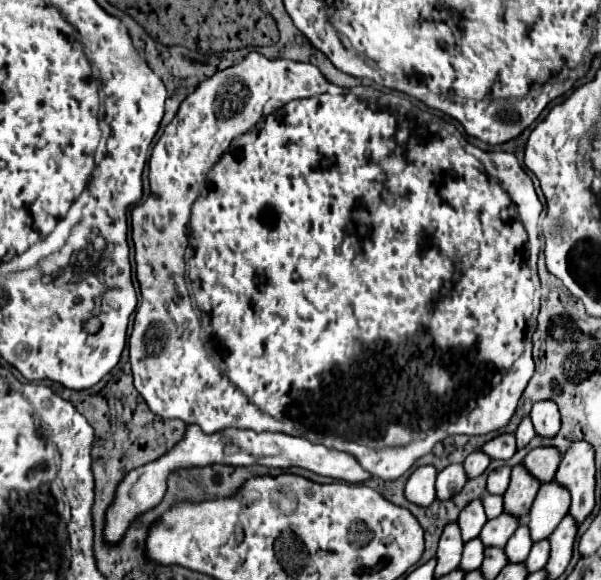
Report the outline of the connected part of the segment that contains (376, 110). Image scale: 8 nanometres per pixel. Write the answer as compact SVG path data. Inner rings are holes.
M251 52L239 64L227 70L221 70L215 76L201 82L199 88L183 100L177 116L165 126L159 142L153 148L153 154L149 160L149 198L145 202L139 202L131 210L131 228L133 228L131 236L135 244L135 264L137 264L135 274L141 286L143 300L135 314L133 334L129 336L129 362L133 368L137 392L145 398L151 412L161 418L179 418L187 424L199 422L201 430L205 430L207 434L213 434L223 428L249 428L255 432L283 432L283 434L293 434L293 436L303 436L309 432L307 436L311 438L311 442L317 442L329 448L339 448L345 452L353 452L353 456L371 476L377 476L381 480L395 480L403 476L417 458L429 454L433 446L445 440L447 436L453 436L453 434L479 436L479 434L501 430L509 424L517 408L517 402L535 371L532 335L537 328L537 316L541 306L541 285L539 276L537 276L537 260L544 247L537 222L543 206L537 198L531 178L525 174L525 170L521 168L521 164L517 162L513 154L483 152L469 142L463 142L463 146L467 148L465 150L459 138L453 136L457 134L457 130L451 124L447 124L441 118L435 118L427 110L421 110L407 96L399 96L393 92L383 94L371 88L361 88L361 92L365 94L353 94L353 92L341 94L344 91L335 84L329 84L321 76L317 66L313 64L289 62L289 60L267 60L259 52ZM513 204L517 206L521 220L517 218L517 210ZM185 262L189 268L191 294L197 304L201 324L195 314L198 311L192 306L185 283ZM201 328L203 328L205 348L199 340ZM519 348L521 350L531 348L531 358L517 358ZM431 366L439 366L447 370L451 376L447 378L439 376L435 378L431 386L427 386L425 372ZM445 384L455 384L455 386L453 390L449 390ZM391 424L399 424L407 430L409 442L405 446L383 446L383 436Z

